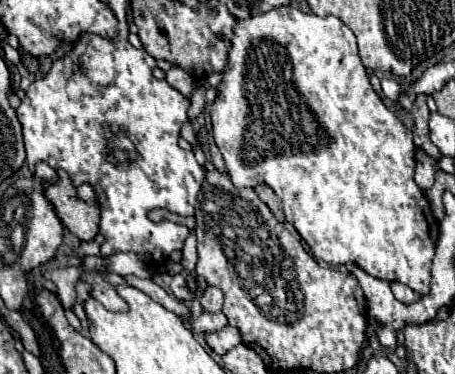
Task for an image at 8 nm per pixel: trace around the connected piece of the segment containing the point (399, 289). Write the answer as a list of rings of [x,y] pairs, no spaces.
[[[398,281],[392,283],[392,293],[394,293],[396,299],[402,301],[402,303],[414,303],[414,301],[420,299],[420,295],[418,295],[416,291],[412,291],[408,285],[402,285],[402,283],[398,283]]]

